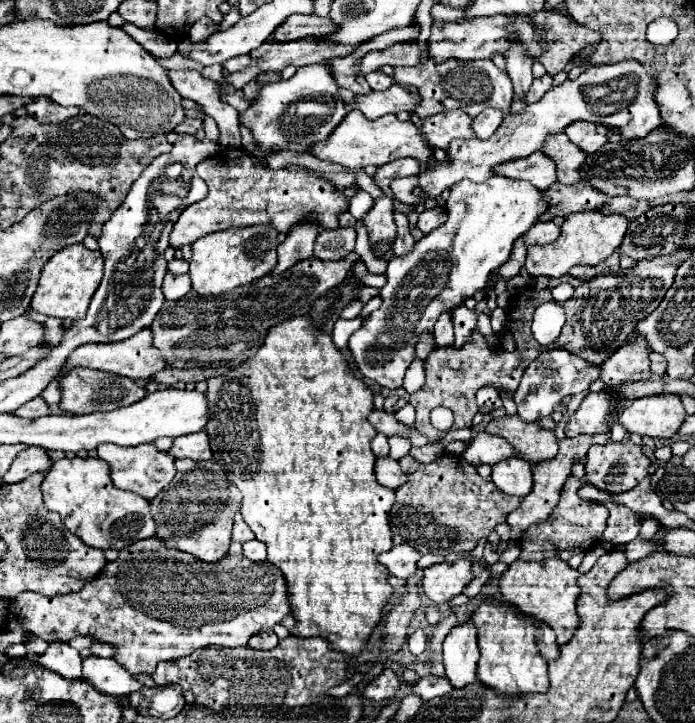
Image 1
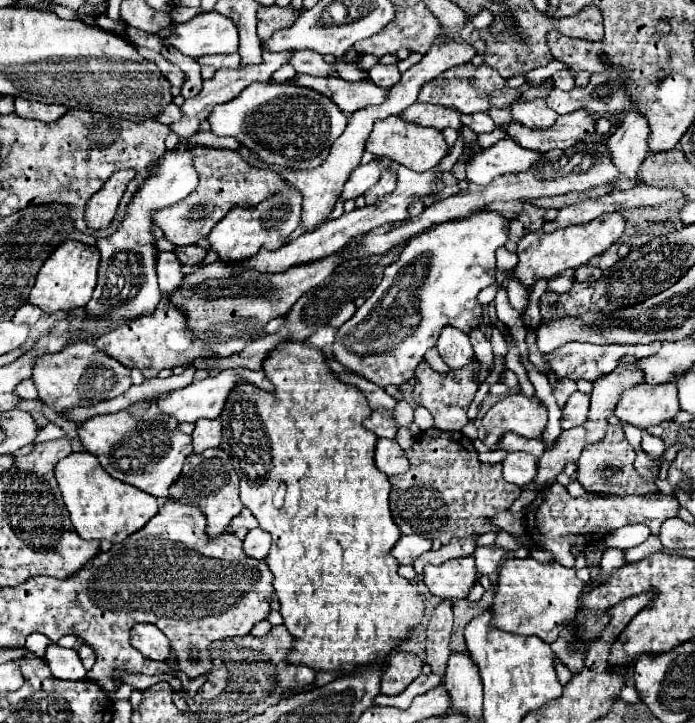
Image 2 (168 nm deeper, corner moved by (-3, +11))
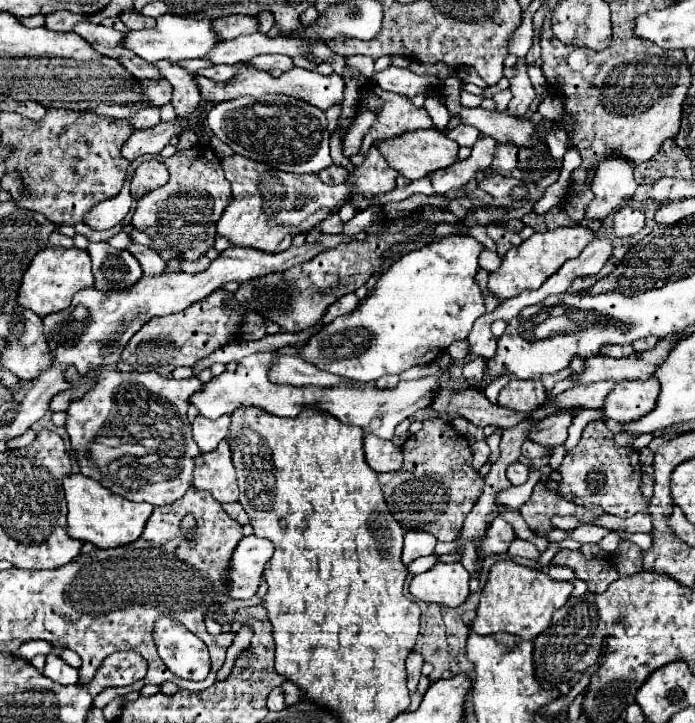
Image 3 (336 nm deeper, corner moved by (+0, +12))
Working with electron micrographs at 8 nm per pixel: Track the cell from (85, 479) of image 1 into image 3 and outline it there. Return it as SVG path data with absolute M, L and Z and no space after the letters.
M71 474L63 480L65 500L67 500L67 534L81 542L91 542L97 548L117 548L127 546L143 534L143 528L153 512L151 504L135 504L131 500L125 500L111 490L103 488L99 482L83 476L83 474Z

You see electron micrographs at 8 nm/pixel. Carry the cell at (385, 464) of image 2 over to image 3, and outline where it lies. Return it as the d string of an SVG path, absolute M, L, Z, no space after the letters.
M367 434L363 438L363 450L365 450L365 460L371 466L371 470L379 474L399 470L403 464L401 448L395 446L391 440L383 440L383 438Z

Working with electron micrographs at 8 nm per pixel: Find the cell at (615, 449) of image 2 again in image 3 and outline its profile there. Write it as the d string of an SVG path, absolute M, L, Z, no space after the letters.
M589 422L581 434L579 444L569 450L559 468L561 482L557 492L579 506L599 506L605 514L629 518L647 510L647 500L641 496L641 464L639 452L631 446L617 448L613 444L613 432L603 422Z

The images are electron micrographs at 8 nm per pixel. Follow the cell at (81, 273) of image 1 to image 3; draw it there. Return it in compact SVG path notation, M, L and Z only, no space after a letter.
M47 246L35 254L27 272L23 274L23 284L19 288L19 306L33 310L39 318L45 318L51 312L59 312L69 308L75 292L93 286L91 258L85 250L79 248L63 248L63 246Z

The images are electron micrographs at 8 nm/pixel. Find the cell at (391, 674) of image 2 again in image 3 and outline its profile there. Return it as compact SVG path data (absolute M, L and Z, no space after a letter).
M411 652L407 658L407 688L411 694L417 690L417 682L421 678L421 666L423 666L423 656L419 652Z

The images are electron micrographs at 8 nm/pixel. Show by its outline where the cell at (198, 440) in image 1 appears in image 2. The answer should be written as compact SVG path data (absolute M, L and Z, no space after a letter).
M220 419L214 421L196 421L196 429L192 433L192 451L204 453L206 449L218 447L222 441L222 423Z

